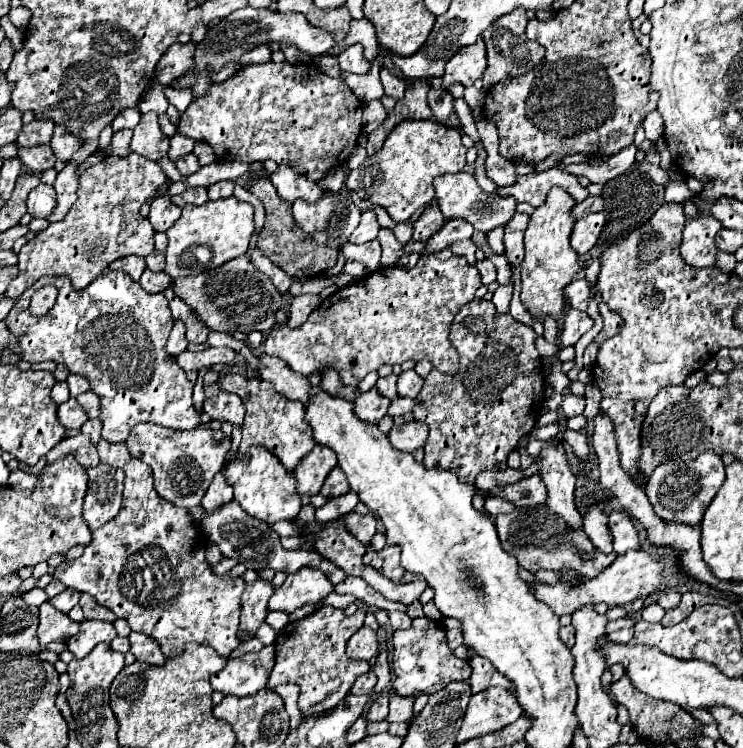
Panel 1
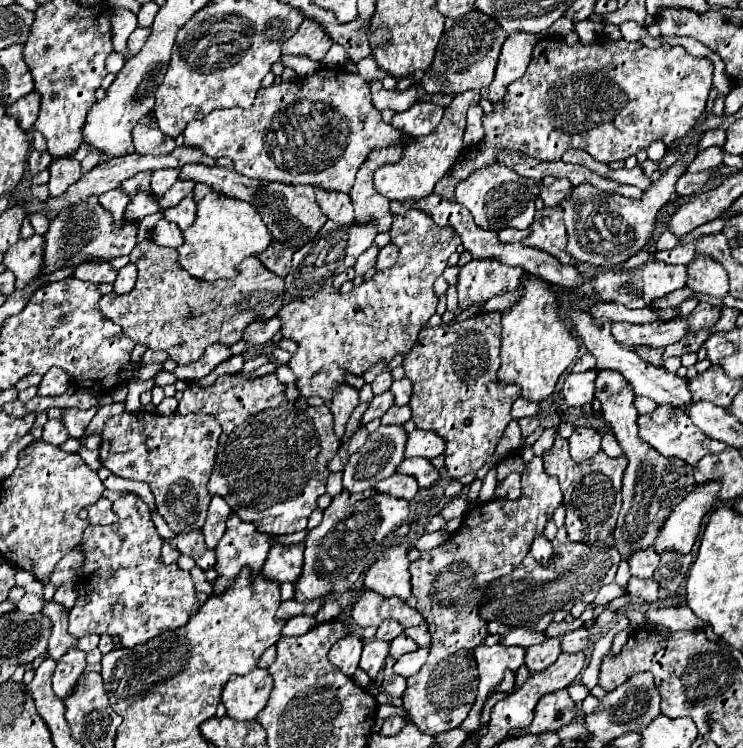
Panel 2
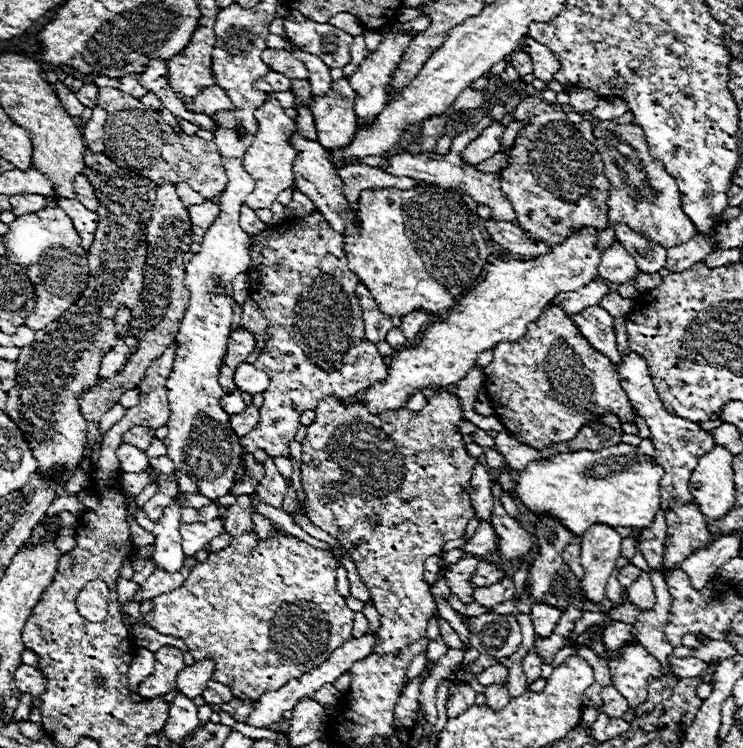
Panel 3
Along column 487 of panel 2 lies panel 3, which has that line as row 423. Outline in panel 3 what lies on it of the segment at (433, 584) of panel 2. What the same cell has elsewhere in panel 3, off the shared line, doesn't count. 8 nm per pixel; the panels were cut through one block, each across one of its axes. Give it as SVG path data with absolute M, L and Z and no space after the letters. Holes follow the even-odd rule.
M548 306L536 322L528 324L528 332L520 340L500 342L492 352L494 360L484 368L484 390L494 414L506 422L506 432L522 444L540 450L552 442L568 442L600 412L612 412L622 422L634 424L634 412L620 386L616 366L590 346L560 306Z

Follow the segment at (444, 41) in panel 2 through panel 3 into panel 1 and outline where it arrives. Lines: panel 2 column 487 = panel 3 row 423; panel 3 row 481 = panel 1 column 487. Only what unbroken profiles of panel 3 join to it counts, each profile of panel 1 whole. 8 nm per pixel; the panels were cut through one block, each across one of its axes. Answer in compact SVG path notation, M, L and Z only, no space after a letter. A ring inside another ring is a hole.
M478 38L472 46L460 48L450 62L446 62L444 68L444 80L442 88L460 82L464 86L472 86L478 78L484 76L488 64L486 64L486 44L482 38Z

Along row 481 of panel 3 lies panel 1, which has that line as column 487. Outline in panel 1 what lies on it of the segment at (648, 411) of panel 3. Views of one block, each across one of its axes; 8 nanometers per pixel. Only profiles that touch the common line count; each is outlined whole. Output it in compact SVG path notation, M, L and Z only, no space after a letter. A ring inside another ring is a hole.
M474 656L474 658L470 658L470 666L472 666L470 686L472 686L474 694L478 694L486 688L492 688L492 686L500 686L500 688L506 688L506 690L512 688L510 680L506 680L506 676L502 676L488 660Z

